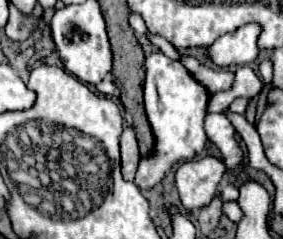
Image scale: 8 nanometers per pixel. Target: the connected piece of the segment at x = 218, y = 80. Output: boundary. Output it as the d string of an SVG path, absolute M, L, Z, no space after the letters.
M182 54L180 56L180 62L184 64L184 68L188 72L194 74L194 78L204 84L210 92L218 92L218 90L226 90L232 86L232 78L234 74L230 70L214 70L206 64L202 64L196 56L190 56L190 54Z

